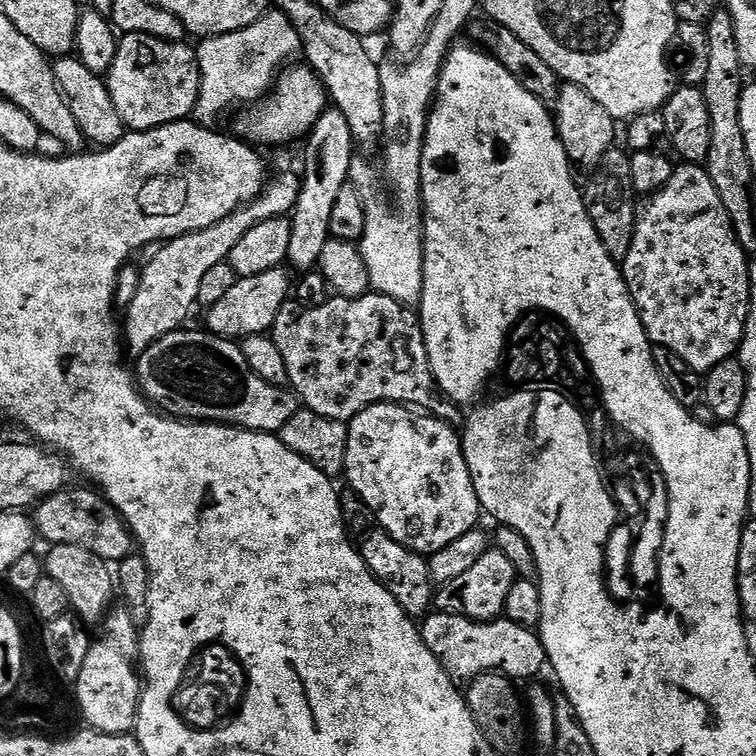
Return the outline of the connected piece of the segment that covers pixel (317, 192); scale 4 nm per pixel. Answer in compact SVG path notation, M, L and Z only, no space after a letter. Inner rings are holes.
M330 106L318 118L312 131L306 137L306 172L302 174L300 194L290 223L290 250L287 263L297 268L297 273L307 274L317 267L323 250L330 239L330 218L334 211L334 202L344 188L349 187L351 164L358 156L358 147L354 134L350 134L350 125L342 115L342 110Z

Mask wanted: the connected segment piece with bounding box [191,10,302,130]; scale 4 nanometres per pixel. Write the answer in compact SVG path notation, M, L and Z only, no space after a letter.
M269 10L264 13L258 22L246 26L242 30L234 30L230 34L210 36L199 41L196 48L196 61L200 64L200 93L196 99L196 109L191 114L191 119L201 128L215 129L223 112L231 110L235 104L251 106L263 101L270 89L276 83L276 77L289 63L292 55L301 51L300 35L290 22L285 12Z

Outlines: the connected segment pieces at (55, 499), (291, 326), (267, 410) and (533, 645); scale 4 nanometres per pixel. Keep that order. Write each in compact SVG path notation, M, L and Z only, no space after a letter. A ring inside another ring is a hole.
M68 488L41 501L35 509L36 516L32 518L35 531L49 545L78 546L109 564L119 564L135 553L135 537L103 495L90 490Z
M367 294L358 299L329 298L322 306L297 311L297 316L291 316L290 312L288 310L281 312L279 318L276 319L276 325L272 327L270 335L272 341L278 346L278 350L282 350L282 362L286 362L286 374L288 375L291 391L299 397L303 407L304 404L308 407L307 411L309 413L324 416L327 420L350 422L355 416L362 414L362 410L366 410L375 404L399 404L409 410L432 410L432 407L435 406L438 389L435 380L432 378L420 317L411 307L404 307L394 298Z
M180 348L157 360L152 354L145 354L135 361L134 376L145 400L165 416L185 422L245 428L248 432L283 433L297 419L297 397L288 388L275 388L260 380L247 362L233 356L219 356L204 348Z
M433 611L419 625L419 629L426 646L430 646L430 654L434 654L434 658L438 658L442 670L446 670L446 674L450 679L457 682L463 682L463 680L475 682L489 674L499 674L513 682L532 680L543 668L545 671L550 660L544 649L543 642L540 641L539 635L533 629L518 626L514 621L507 618L491 622L477 622L467 620L465 616L454 616L451 612Z

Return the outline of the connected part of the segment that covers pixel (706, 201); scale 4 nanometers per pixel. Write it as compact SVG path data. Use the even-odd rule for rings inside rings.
M681 163L665 188L647 197L637 211L633 242L622 271L648 339L656 348L678 354L696 372L707 374L740 351L750 310L749 263L749 253L734 234L730 214L710 182L707 167Z

